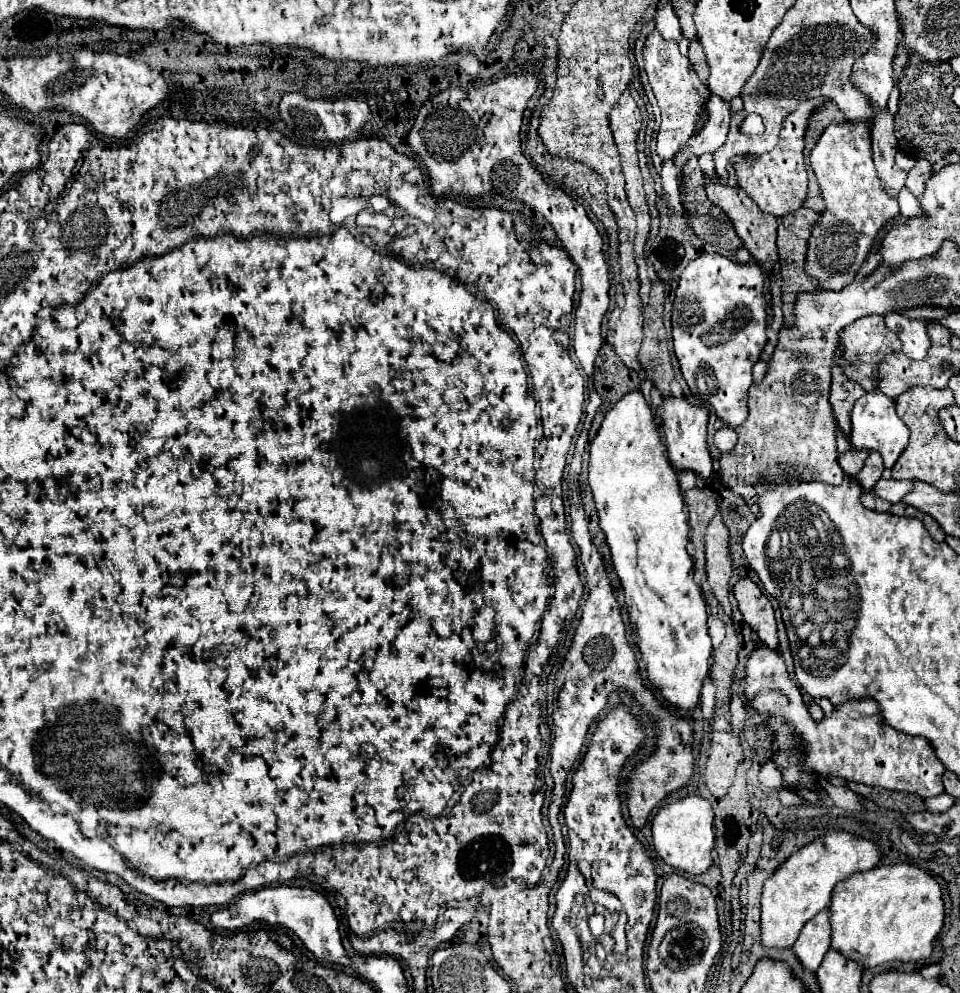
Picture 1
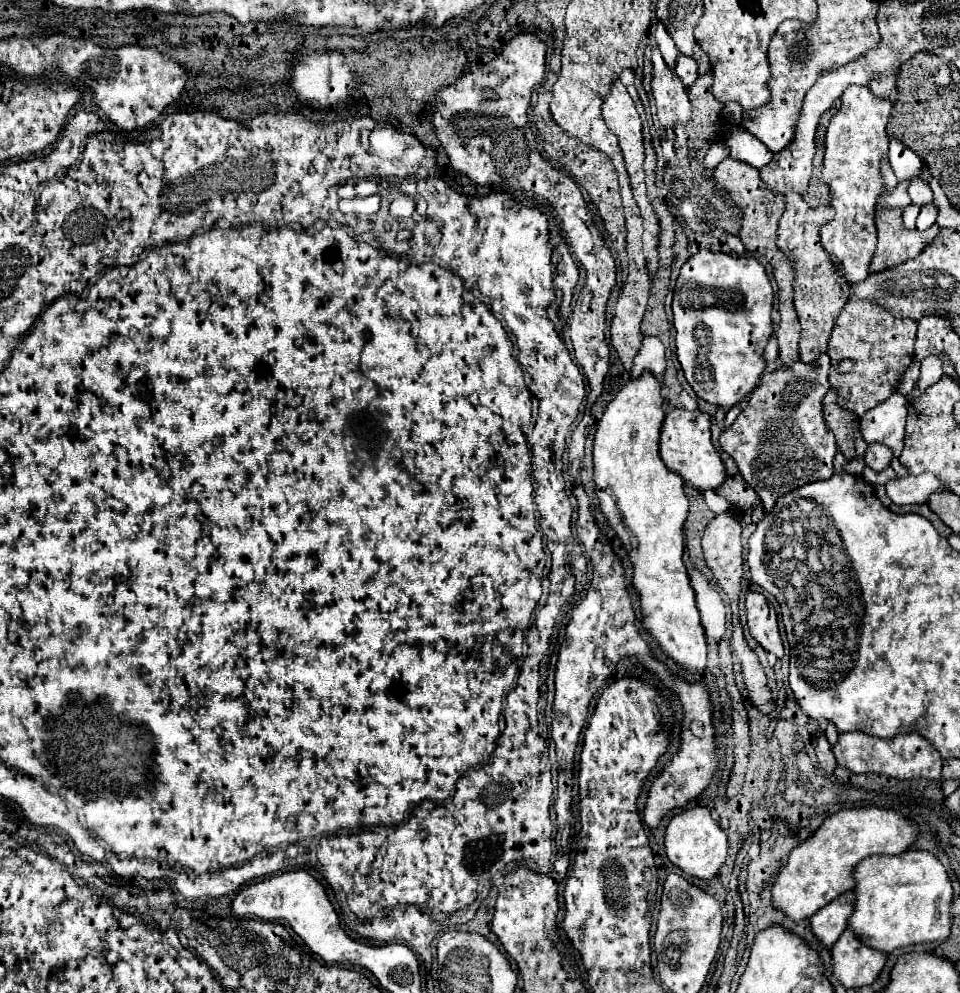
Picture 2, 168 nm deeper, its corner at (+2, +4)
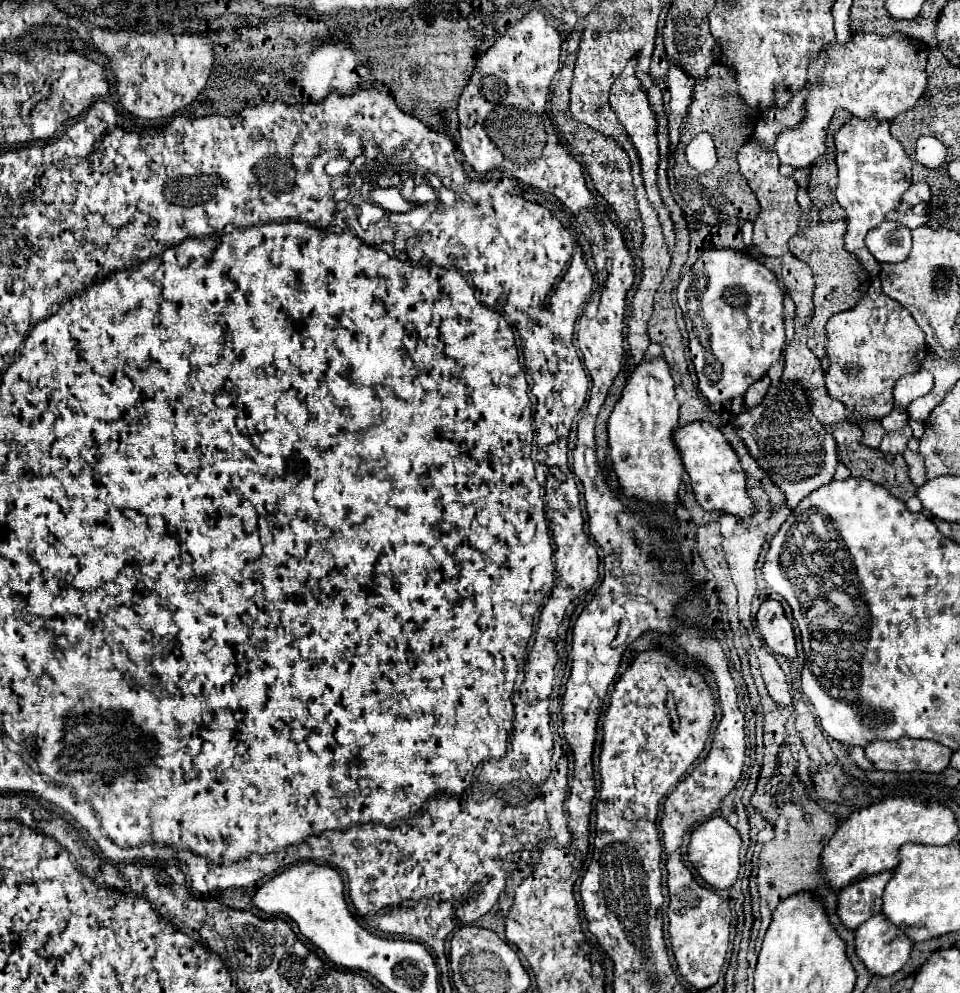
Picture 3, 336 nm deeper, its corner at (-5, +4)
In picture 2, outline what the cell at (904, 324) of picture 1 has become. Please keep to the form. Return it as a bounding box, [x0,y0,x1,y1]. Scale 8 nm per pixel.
[909,355,943,399]

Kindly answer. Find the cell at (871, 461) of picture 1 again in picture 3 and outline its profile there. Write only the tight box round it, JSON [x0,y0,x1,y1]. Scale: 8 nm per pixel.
[880,425,912,455]

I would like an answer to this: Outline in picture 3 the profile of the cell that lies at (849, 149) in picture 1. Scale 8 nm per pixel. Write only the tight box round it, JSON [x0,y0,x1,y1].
[834,117,912,277]

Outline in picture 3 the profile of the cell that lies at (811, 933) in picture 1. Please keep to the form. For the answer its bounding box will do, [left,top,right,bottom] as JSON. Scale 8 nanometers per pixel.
[838,871,892,929]

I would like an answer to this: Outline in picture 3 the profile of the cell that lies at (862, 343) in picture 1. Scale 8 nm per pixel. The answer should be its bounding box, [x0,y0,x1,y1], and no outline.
[826,279,928,419]

